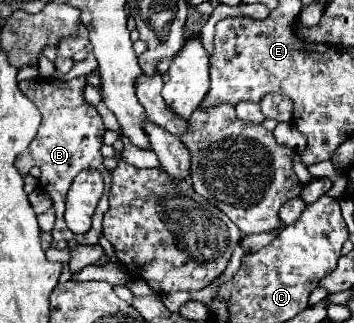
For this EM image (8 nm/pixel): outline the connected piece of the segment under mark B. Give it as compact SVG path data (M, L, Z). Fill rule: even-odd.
M78 77L78 79L70 79L70 81L54 81L54 79L30 79L30 81L20 81L20 89L24 95L28 95L32 99L32 103L40 109L42 113L42 125L38 135L34 137L34 141L30 143L30 147L18 155L16 159L16 167L22 175L28 175L30 167L38 165L42 175L40 175L40 185L42 189L52 197L52 205L56 209L56 225L52 229L52 237L54 241L78 241L78 243L86 243L92 245L98 241L100 233L102 233L102 224L104 213L108 209L108 195L111 187L111 172L102 165L102 155L100 155L100 147L102 147L102 139L100 139L100 131L104 129L102 125L102 117L98 115L98 111L88 105L82 97L86 87L86 79ZM84 169L96 169L100 171L104 180L105 189L97 208L93 214L92 227L88 233L84 235L74 235L66 221L64 221L64 199L66 193L74 181L74 177L84 171Z

